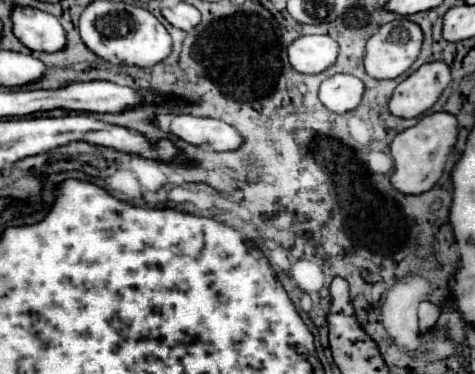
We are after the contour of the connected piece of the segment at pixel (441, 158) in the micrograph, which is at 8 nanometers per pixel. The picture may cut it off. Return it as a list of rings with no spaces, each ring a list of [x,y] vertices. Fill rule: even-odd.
[[[449,112],[427,114],[425,118],[419,120],[417,126],[397,134],[389,146],[395,160],[395,172],[391,176],[393,186],[403,194],[423,194],[431,190],[443,174],[447,154],[455,146],[457,134],[459,134],[459,122]]]

